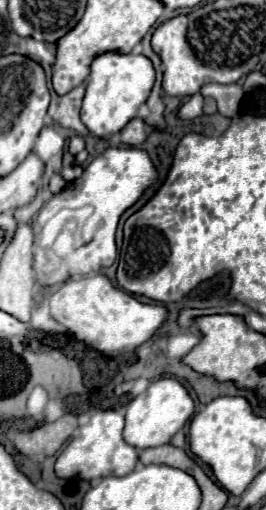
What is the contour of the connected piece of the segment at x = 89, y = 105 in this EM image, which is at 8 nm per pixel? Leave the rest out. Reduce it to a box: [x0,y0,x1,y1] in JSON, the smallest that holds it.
[82,51,156,137]

